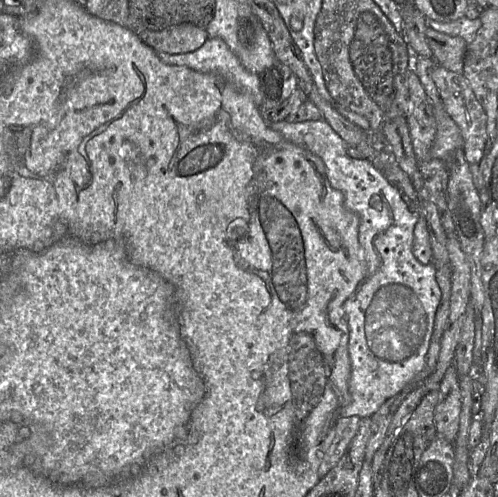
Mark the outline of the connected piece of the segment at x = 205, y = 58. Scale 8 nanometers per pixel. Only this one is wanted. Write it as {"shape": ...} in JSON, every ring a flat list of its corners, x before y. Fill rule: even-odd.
{"shape":[[208,37,200,48,189,53,156,53,165,64,186,66,201,73,217,74,234,86,249,92,258,107,262,104,259,76,246,70,221,38]]}

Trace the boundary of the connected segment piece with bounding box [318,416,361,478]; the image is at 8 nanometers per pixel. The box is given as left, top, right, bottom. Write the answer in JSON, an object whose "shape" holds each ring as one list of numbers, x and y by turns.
{"shape":[[358,416,340,417,335,425,334,438,318,470,319,477,324,477,342,458,349,444,357,434,361,418]]}

